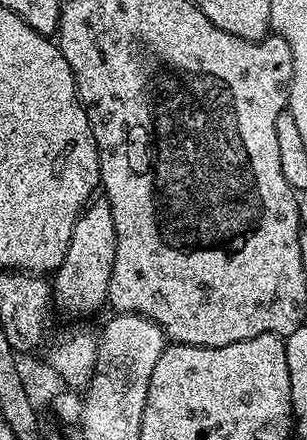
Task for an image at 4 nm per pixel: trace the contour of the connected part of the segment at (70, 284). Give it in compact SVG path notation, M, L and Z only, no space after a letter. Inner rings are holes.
M94 198L85 205L75 222L75 230L71 230L71 246L67 246L67 254L63 262L57 267L51 280L53 289L53 304L61 307L69 316L89 316L102 307L106 307L111 286L111 274L115 270L115 217L111 214L111 206L104 198Z

